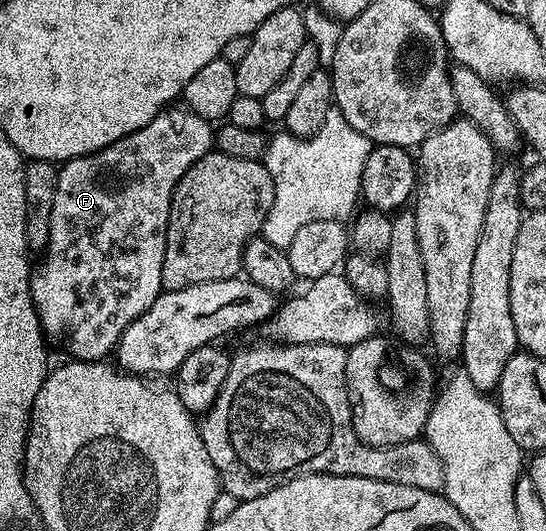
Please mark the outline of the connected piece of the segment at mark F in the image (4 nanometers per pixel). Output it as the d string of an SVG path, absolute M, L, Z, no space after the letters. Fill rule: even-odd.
M175 103L162 109L152 121L145 123L145 127L117 139L109 147L99 149L96 153L90 153L88 157L75 157L60 168L57 179L57 195L53 197L53 215L51 216L47 248L42 254L43 262L40 265L36 264L31 271L31 298L39 316L39 326L43 328L44 334L48 338L67 337L67 349L71 352L72 358L81 361L102 361L110 358L110 353L112 356L116 352L121 335L129 327L129 323L133 323L142 313L149 311L151 304L157 300L160 293L164 292L161 283L161 267L165 263L167 224L171 214L173 191L177 187L181 175L185 175L185 171L189 171L189 167L193 167L193 163L197 163L197 159L212 152L214 144L215 129L212 122L197 115L192 109L187 108L186 104Z

